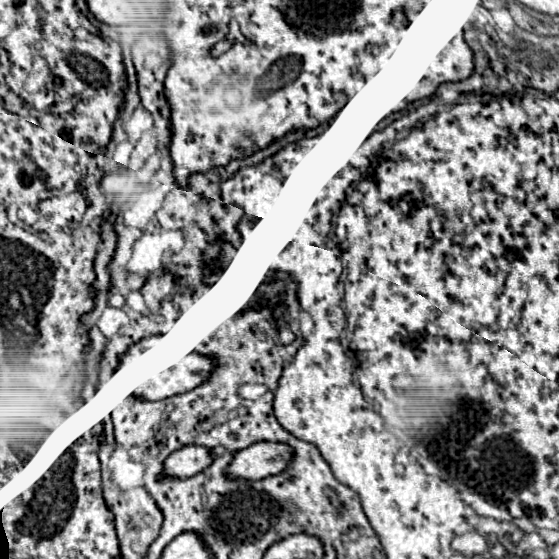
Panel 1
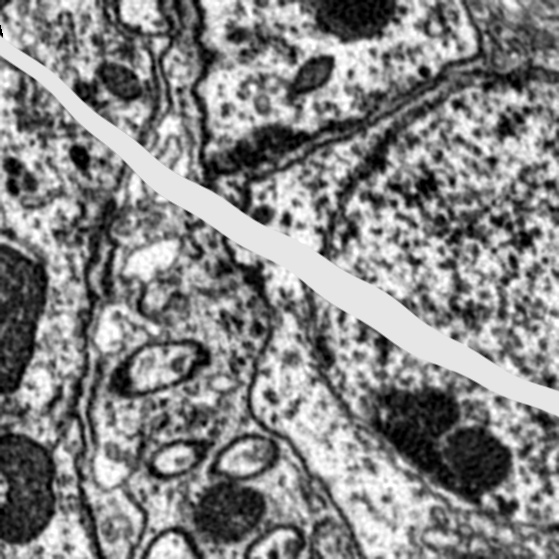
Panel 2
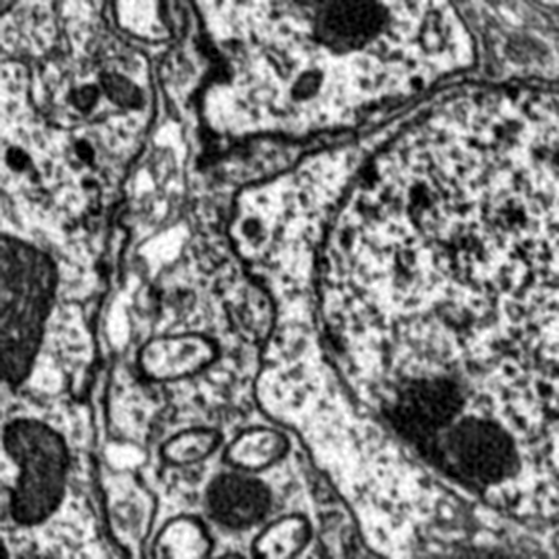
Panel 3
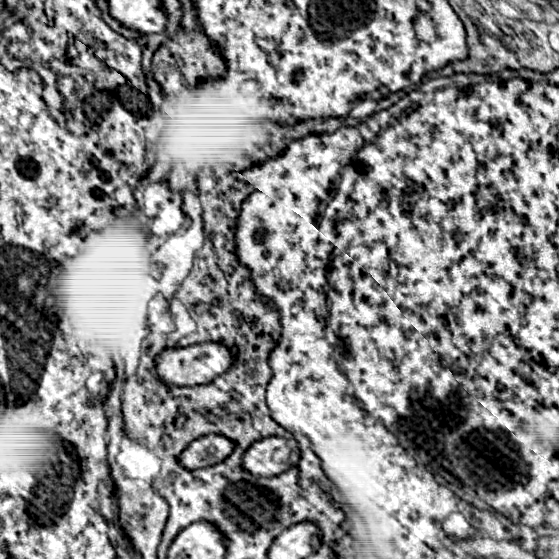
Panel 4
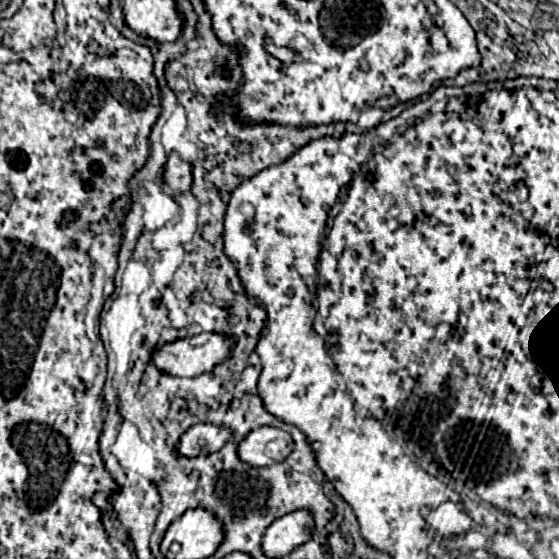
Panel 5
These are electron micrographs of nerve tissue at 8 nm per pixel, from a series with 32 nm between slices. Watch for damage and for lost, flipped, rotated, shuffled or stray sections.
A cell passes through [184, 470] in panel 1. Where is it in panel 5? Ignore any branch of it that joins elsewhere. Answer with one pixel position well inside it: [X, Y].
[201, 440]

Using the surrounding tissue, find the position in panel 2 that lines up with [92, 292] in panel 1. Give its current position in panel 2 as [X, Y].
[81, 304]

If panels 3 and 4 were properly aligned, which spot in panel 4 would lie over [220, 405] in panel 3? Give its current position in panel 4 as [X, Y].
[230, 414]

